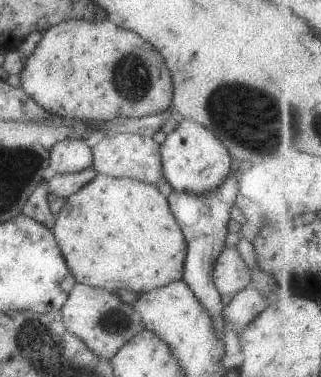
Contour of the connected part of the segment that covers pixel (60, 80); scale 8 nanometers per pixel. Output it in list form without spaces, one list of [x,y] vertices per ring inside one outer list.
[[[66,20],[43,31],[18,74],[21,88],[48,115],[88,123],[139,118],[171,107],[171,75],[160,53],[110,20]]]

